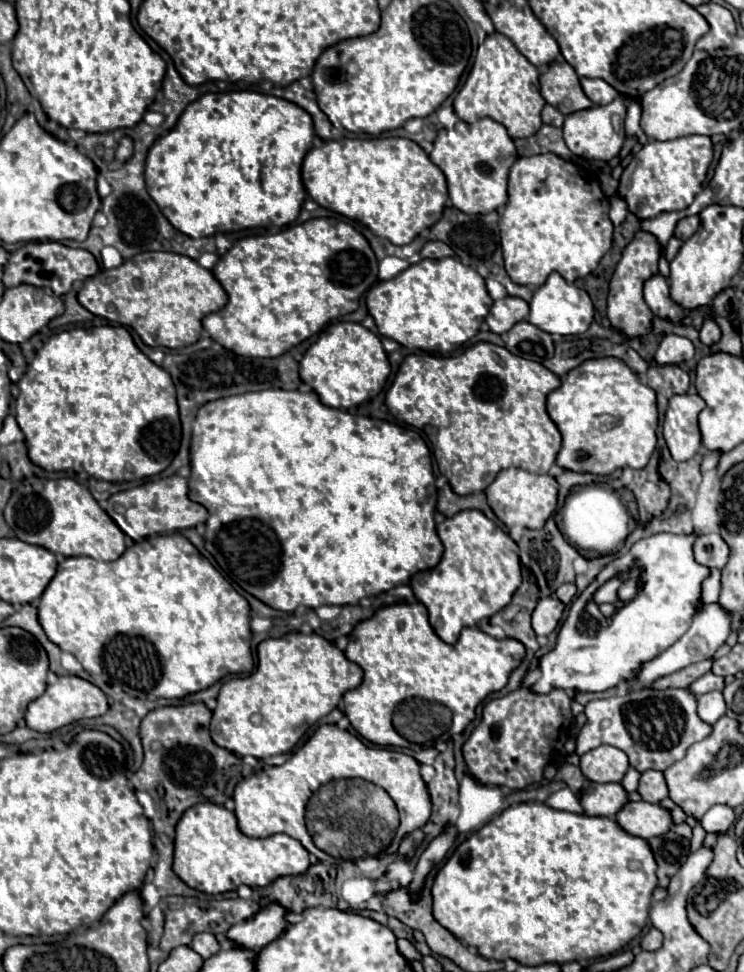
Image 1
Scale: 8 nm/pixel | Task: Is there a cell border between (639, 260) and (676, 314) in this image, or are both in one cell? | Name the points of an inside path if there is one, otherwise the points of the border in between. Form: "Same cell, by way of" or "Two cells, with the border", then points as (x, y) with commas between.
Two cells, with the border (655, 317), (644, 300), (643, 289), (644, 284), (660, 272)

